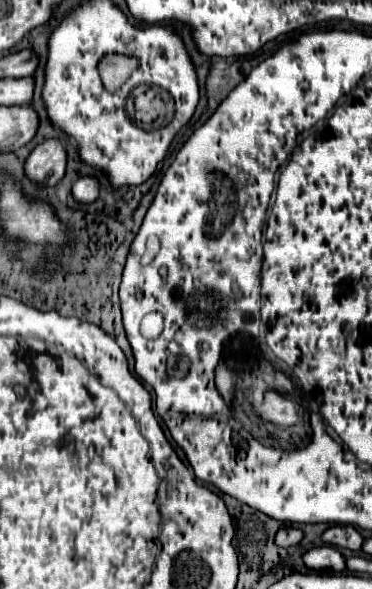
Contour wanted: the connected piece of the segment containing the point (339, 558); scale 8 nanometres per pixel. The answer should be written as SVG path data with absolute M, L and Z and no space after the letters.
M315 547L305 553L305 565L323 573L341 573L345 571L345 557L335 547Z

